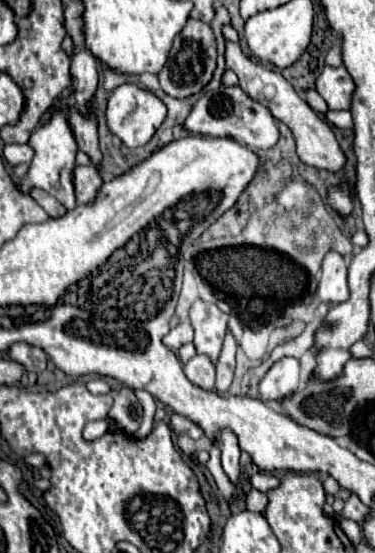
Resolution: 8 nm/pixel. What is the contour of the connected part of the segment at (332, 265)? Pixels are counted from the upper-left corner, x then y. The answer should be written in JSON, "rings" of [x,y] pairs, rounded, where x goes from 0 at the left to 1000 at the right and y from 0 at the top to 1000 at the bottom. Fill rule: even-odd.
{"rings":[[[875,454],[859,472],[848,537],[864,548],[912,548],[933,537],[923,468],[901,454]]]}

